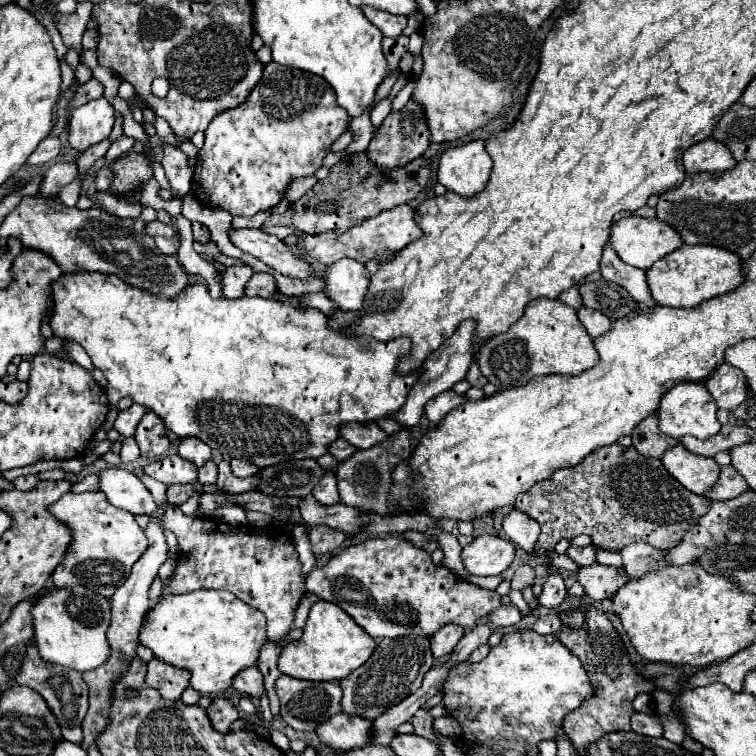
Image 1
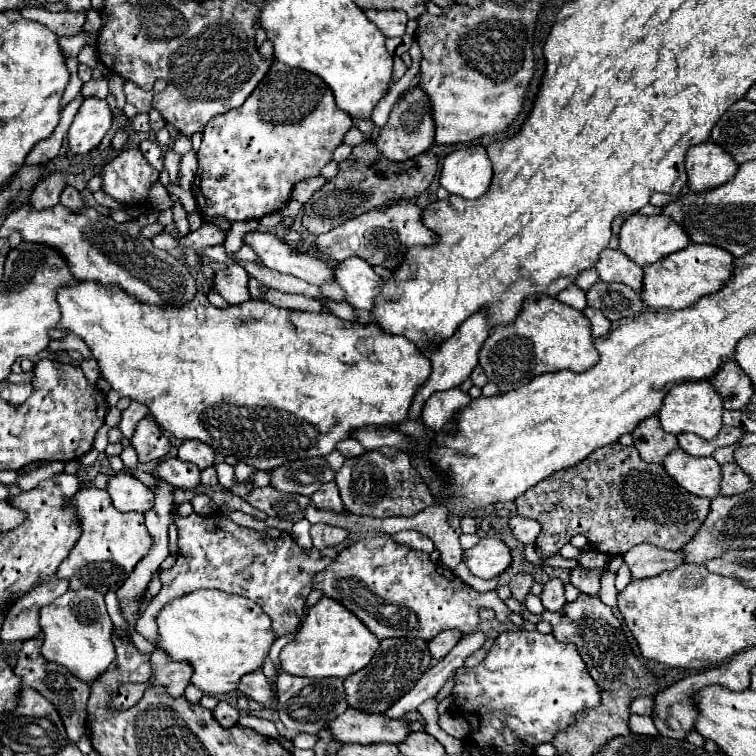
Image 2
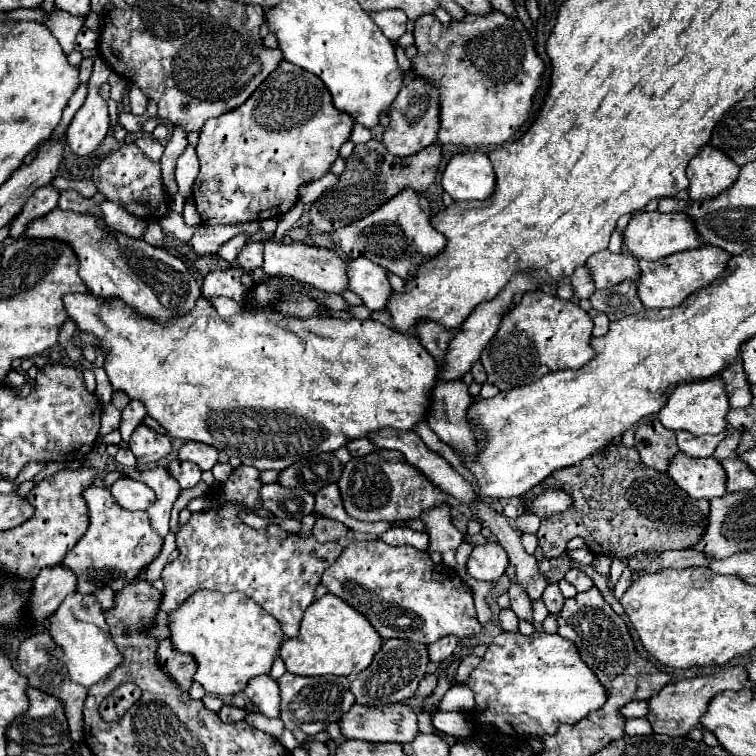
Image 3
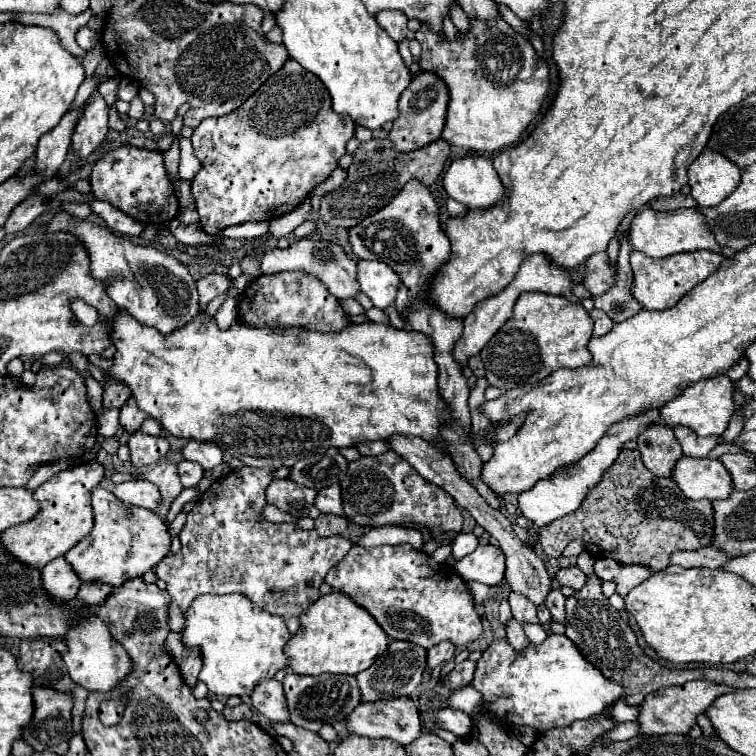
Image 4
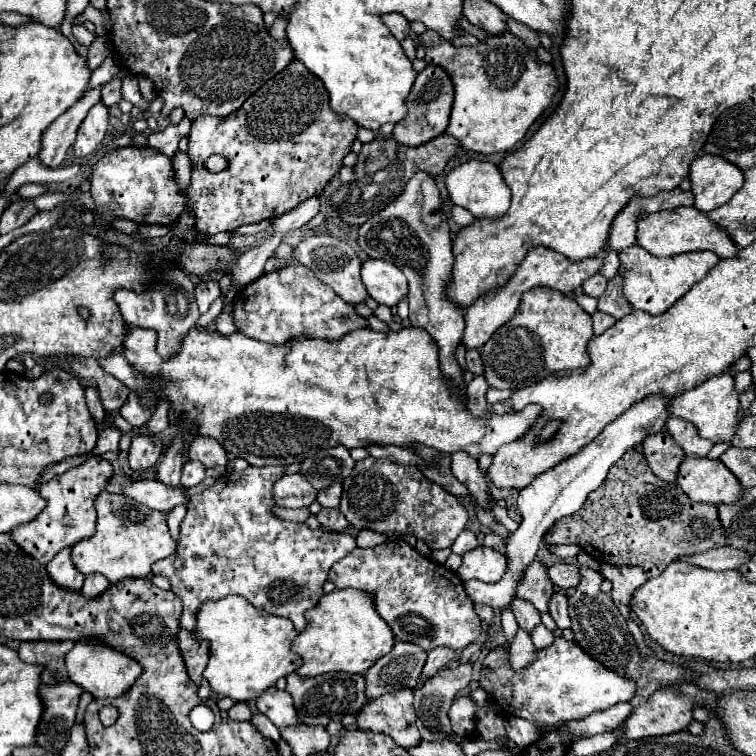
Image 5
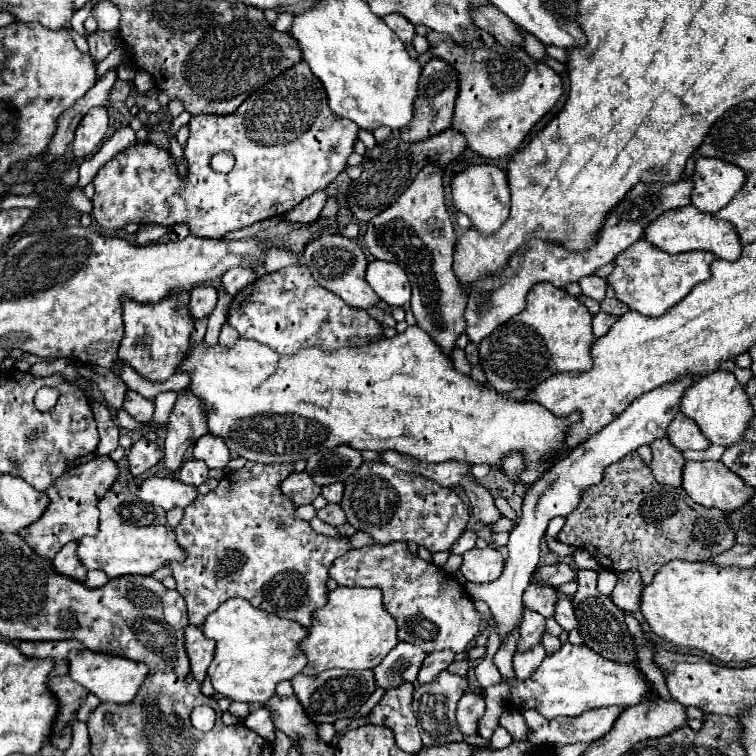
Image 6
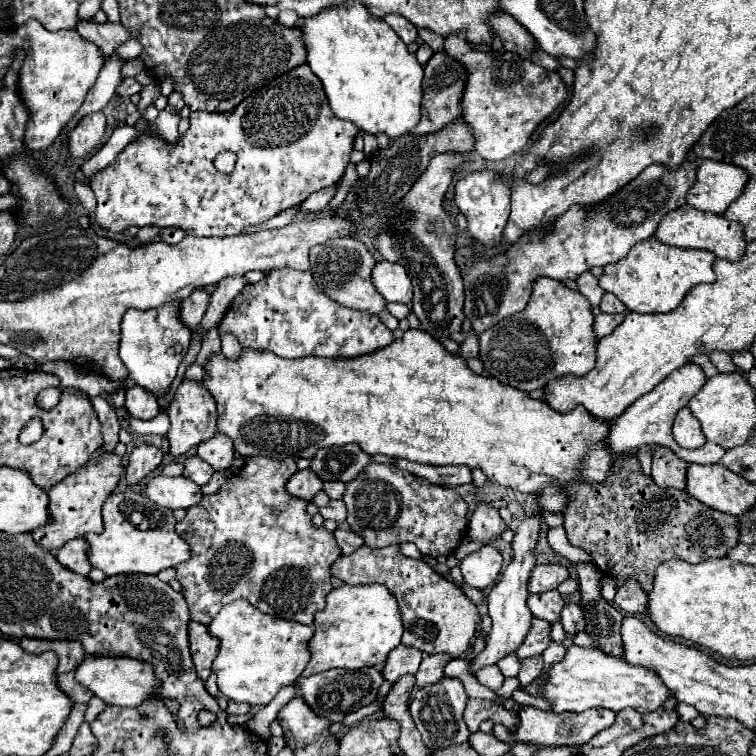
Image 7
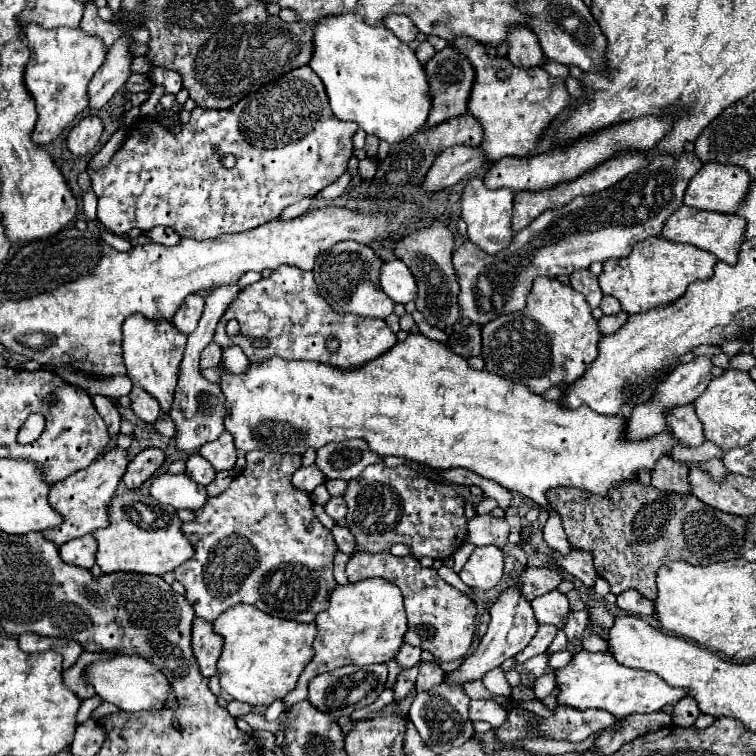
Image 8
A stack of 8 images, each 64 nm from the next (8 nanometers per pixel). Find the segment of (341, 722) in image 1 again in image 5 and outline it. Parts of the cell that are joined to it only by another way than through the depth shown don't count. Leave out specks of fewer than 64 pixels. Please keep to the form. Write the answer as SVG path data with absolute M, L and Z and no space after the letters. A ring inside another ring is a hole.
M396 690L396 698L376 698L368 702L358 714L358 728L384 732L404 750L418 746L422 738L416 728L412 690Z

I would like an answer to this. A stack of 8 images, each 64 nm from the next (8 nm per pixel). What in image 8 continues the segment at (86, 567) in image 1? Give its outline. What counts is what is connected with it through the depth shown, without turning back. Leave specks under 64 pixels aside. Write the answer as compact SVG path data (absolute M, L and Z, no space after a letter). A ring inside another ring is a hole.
M128 490L110 502L110 526L94 532L98 540L98 554L96 564L102 568L104 574L110 572L140 572L140 574L156 574L164 576L166 572L174 572L178 566L182 566L186 560L194 556L194 548L188 542L188 538L182 532L182 520L176 516L176 510L172 506L164 506L156 502L150 494L142 494L140 490Z

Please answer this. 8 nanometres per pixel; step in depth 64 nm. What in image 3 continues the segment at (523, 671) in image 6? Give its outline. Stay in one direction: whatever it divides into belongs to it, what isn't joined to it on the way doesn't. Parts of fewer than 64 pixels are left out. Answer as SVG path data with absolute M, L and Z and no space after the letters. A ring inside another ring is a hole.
M510 608L500 612L500 624L506 632L518 632L518 618L516 618L516 614L512 614Z

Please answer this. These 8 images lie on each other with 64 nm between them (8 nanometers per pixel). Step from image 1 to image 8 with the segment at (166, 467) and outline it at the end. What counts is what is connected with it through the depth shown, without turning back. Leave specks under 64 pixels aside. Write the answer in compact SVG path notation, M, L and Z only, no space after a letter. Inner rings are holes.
M192 454L186 460L186 472L190 478L194 478L202 486L208 486L216 478L216 470L200 454Z

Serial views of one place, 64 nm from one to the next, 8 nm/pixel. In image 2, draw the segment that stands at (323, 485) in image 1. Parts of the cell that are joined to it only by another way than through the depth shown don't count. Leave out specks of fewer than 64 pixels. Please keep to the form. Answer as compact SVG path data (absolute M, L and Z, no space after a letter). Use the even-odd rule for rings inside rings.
M330 482L328 486L322 486L314 496L312 496L312 502L318 510L328 510L328 512L334 512L334 514L344 514L344 504L340 500L340 494L338 494L338 488L336 488L336 482Z

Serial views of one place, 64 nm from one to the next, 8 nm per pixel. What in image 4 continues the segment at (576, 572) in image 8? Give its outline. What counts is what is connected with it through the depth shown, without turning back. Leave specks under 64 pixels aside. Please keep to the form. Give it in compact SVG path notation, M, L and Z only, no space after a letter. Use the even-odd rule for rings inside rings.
M582 552L578 556L578 568L586 574L586 584L582 590L574 592L566 600L566 636L578 646L578 650L584 654L586 660L590 660L604 676L616 680L626 688L624 702L632 706L640 706L648 694L652 694L658 688L684 684L690 680L712 680L716 682L718 668L666 668L660 662L652 660L644 654L644 650L638 646L636 634L628 628L628 624L622 620L616 608L610 606L610 600L602 594L602 580L594 572L594 558L588 552Z

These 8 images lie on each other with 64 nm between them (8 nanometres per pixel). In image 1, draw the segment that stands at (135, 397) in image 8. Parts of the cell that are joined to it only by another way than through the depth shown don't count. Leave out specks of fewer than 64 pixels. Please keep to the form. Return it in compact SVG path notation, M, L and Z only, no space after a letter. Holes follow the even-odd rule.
M132 404L128 410L118 412L118 418L114 422L114 428L122 434L122 436L134 436L134 430L138 426L138 422L142 420L142 416L148 412L146 406L140 404Z

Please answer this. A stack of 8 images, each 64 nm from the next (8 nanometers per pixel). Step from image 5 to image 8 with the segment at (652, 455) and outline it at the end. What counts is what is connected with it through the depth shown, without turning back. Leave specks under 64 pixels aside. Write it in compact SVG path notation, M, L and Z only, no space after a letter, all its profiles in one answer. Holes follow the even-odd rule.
M662 458L652 470L652 486L666 492L690 494L688 466L678 464L672 458Z

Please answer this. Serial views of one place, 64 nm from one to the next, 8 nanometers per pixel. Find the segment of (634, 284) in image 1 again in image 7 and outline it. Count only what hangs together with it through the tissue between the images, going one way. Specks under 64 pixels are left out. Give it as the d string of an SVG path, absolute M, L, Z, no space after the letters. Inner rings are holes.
M584 272L576 278L576 286L578 286L578 292L584 294L592 306L600 304L604 290L598 286L598 278L594 278L590 272Z

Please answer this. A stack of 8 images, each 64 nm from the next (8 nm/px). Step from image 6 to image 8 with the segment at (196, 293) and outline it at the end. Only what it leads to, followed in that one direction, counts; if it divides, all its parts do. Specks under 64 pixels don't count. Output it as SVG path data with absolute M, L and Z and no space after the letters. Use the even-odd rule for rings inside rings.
M192 294L192 296L188 296L188 298L182 302L180 310L174 314L174 318L172 318L170 322L172 322L172 326L174 326L178 332L182 332L182 334L188 336L188 334L192 334L192 330L198 326L198 320L200 320L202 310L204 310L204 300L202 300L202 296Z

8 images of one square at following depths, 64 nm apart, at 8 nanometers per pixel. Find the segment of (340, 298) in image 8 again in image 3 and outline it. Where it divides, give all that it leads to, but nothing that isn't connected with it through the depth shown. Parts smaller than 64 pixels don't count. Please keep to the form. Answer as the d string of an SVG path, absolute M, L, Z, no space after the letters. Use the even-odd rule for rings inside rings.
M268 240L264 244L264 264L262 270L268 276L292 276L304 284L310 284L314 288L320 288L330 294L342 294L348 290L348 260L342 258L336 250L310 246L304 242L288 242L278 244L274 240Z

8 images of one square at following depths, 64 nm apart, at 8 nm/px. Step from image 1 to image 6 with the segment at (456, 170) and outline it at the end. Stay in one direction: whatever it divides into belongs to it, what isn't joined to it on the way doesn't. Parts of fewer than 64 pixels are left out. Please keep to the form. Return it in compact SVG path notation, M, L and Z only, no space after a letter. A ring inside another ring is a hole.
M474 164L460 172L458 176L454 176L452 196L456 208L472 220L472 228L486 236L498 232L510 214L510 188L506 174L492 164Z

